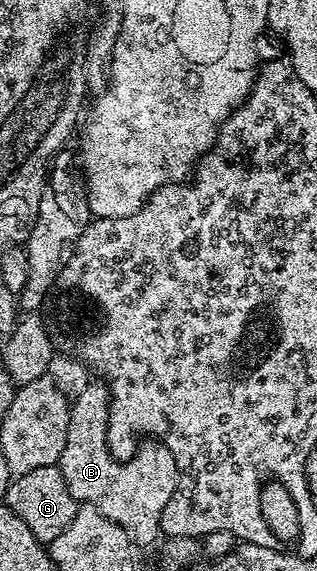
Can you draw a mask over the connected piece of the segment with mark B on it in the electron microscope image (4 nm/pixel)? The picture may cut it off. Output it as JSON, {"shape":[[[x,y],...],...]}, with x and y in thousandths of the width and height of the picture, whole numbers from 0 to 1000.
{"shape":[[[293,665],[224,704],[224,729],[218,732],[218,764],[205,771],[205,785],[192,792],[180,811],[192,834],[205,834],[205,848],[218,848],[218,862],[237,870],[240,881],[271,883],[306,890],[344,911],[356,911],[407,937],[429,958],[486,958],[508,942],[508,897],[521,897],[521,883],[552,860],[555,841],[517,844],[473,844],[445,841],[426,823],[382,820],[350,809],[350,793],[338,783],[338,736],[344,683],[322,667]]]}

